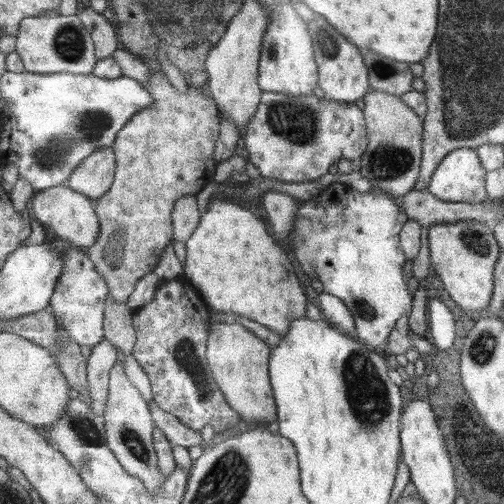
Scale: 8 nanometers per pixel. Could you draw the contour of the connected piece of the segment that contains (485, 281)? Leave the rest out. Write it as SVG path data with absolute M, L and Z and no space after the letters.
M475 220L434 223L430 225L428 240L431 271L438 275L450 298L465 312L486 314L493 293L494 267L500 254L493 229Z

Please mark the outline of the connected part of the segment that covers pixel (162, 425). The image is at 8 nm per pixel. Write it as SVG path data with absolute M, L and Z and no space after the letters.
M150 402L156 426L167 434L167 437L174 445L180 445L190 448L190 446L202 446L206 443L202 440L200 431L188 428L174 414L166 412L160 408L158 402Z

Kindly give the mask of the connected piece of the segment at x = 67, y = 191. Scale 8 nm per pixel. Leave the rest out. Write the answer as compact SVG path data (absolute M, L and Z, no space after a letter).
M70 186L52 187L40 191L32 200L35 218L49 227L61 242L88 250L94 246L103 228L94 200Z

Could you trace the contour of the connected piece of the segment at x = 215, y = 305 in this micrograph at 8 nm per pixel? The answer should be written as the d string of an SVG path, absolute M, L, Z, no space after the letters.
M215 199L201 214L198 227L188 237L187 259L185 262L185 279L196 288L200 298L213 311L236 312L266 326L276 334L286 335L290 323L296 318L306 316L306 296L300 286L294 266L284 248L274 242L264 218L256 218L252 212L243 209L236 203L226 203Z

